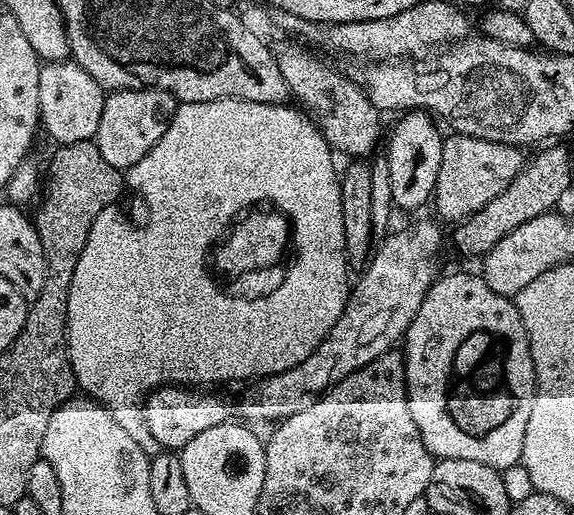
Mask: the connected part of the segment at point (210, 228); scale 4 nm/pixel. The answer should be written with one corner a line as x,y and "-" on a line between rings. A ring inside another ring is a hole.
226,97
225,99
221,99
220,101
206,101
205,103
189,103
188,105
180,104
178,108
176,108
175,114
173,115
173,119
169,123
169,127
165,131
165,135
161,135
161,139
157,139
157,143
155,146
151,148
151,150
146,153
142,159
137,162
135,165
132,165
130,169
126,170
125,173
125,185
128,190
136,189
139,192
139,197
143,200
143,205
147,208
147,222
144,223
143,229
134,229
133,226
127,222
127,217
123,213
115,213
116,211
112,211
111,209
103,209
101,211
101,215
97,215
97,219
93,219
93,227
89,227
89,239
85,243
85,247
81,251
81,255
77,259
77,267
73,271
73,283
71,284
71,290
69,291
69,299
67,300
67,354
69,355
69,363
71,364
71,370
73,371
73,375
75,376
75,382
78,384
81,381
85,381
85,367
87,367
87,353
89,353
89,341
91,341
91,347
93,349
97,349
95,353
99,355
99,343
105,347
107,345
107,349
111,347
111,337
139,337
137,341
145,341
145,343
149,343
149,345
155,345
157,343
157,347
163,343
163,339
167,337
169,339
169,343
179,343
179,339
183,339
183,343
185,343
185,347
203,347
203,339
209,339
209,341
205,341
205,343
209,343
209,347
219,347
219,383
229,383
229,381
243,381
246,377
255,377
254,379
262,379
264,377
270,377
273,373
280,373
281,371
285,371
286,369
291,369
297,363
301,363
304,361
310,353
312,353
315,348
321,344
327,338
327,333
335,324
337,323
337,319
341,319
341,315
343,314
343,308
345,307
345,303
347,302
347,294
349,292
349,280
347,281
347,273
349,274
349,266
347,264
347,252
345,251
345,222
341,219
341,187
339,186
340,174
335,173
335,161
336,158
333,156
333,150
330,145
327,144
323,140
323,135
321,130
316,125
315,121
311,119
307,115
307,113
300,111
298,108
292,107
290,109
290,104
284,103
282,105
270,105
269,103
249,103
248,101
242,101
241,99
233,99
232,97
-
262,201
268,201
269,204
272,205
275,209
280,209
281,212
284,213
285,216
291,220
291,241
295,244
295,258
290,258
289,264
286,266
285,272
283,274
283,279
280,283
280,287
278,287
273,299
258,301
256,304
244,304
241,301
232,301
227,300
227,297
219,296
219,293
216,292
214,285
212,285
211,281
208,281
206,273
204,273
203,269
203,254
205,254
207,245
210,245
210,241
213,239
217,239
221,236
227,236
228,243
227,245
223,245
223,247
219,251
219,265
223,265
224,268
239,270
239,269
249,269
252,266
258,265
267,265
268,262
274,261
275,257
284,256
287,250
287,221
282,217
279,213
251,213
248,217
243,217
239,222
236,223
235,226
232,227
231,230
227,230
227,228
231,225
231,220
234,219
235,216
238,215
242,209
247,209
250,205
259,205

